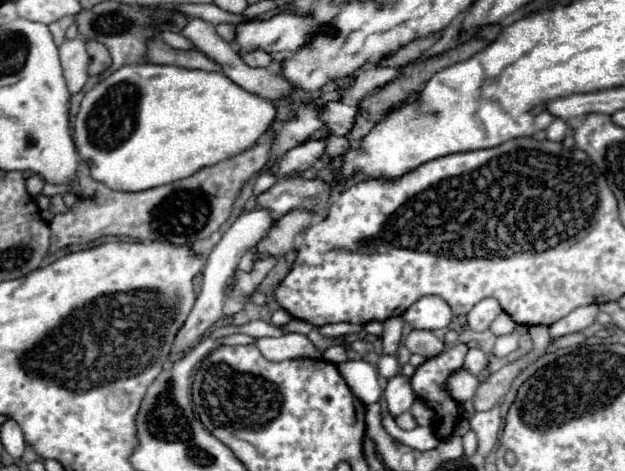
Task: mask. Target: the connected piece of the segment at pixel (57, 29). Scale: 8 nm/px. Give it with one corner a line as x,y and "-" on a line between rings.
65,17
65,19
59,19
59,21
55,21
55,23
49,25
49,31
51,31
53,41
57,43
57,47
61,47
61,43
65,41
65,31
67,31
67,27
71,23
73,23
73,17

